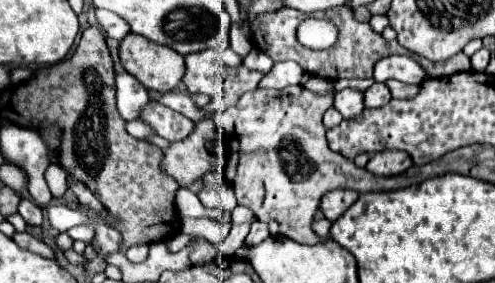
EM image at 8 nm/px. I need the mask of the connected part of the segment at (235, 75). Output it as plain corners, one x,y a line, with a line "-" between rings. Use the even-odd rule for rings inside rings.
205,49
201,53
191,53
189,57
185,57
185,65
187,65
187,71
185,71
185,77
183,77
185,87
189,89
189,93
205,93
205,95
209,95
215,113
221,113
227,107
231,107
237,101
239,93
255,89
257,83
263,79
263,73
249,71
243,65
241,67
225,67
221,63
221,59
219,59
217,49

